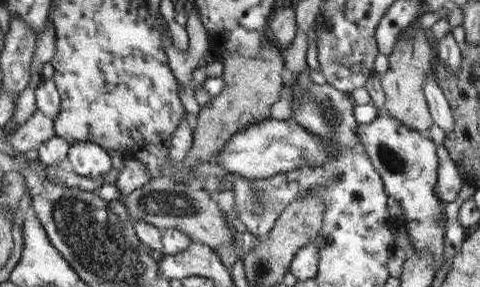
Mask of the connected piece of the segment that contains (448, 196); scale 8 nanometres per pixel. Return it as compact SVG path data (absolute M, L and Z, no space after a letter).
M436 145L439 157L439 170L437 172L437 197L441 201L441 207L448 208L453 203L457 194L461 192L463 181L456 163L450 157L449 149L444 145Z

